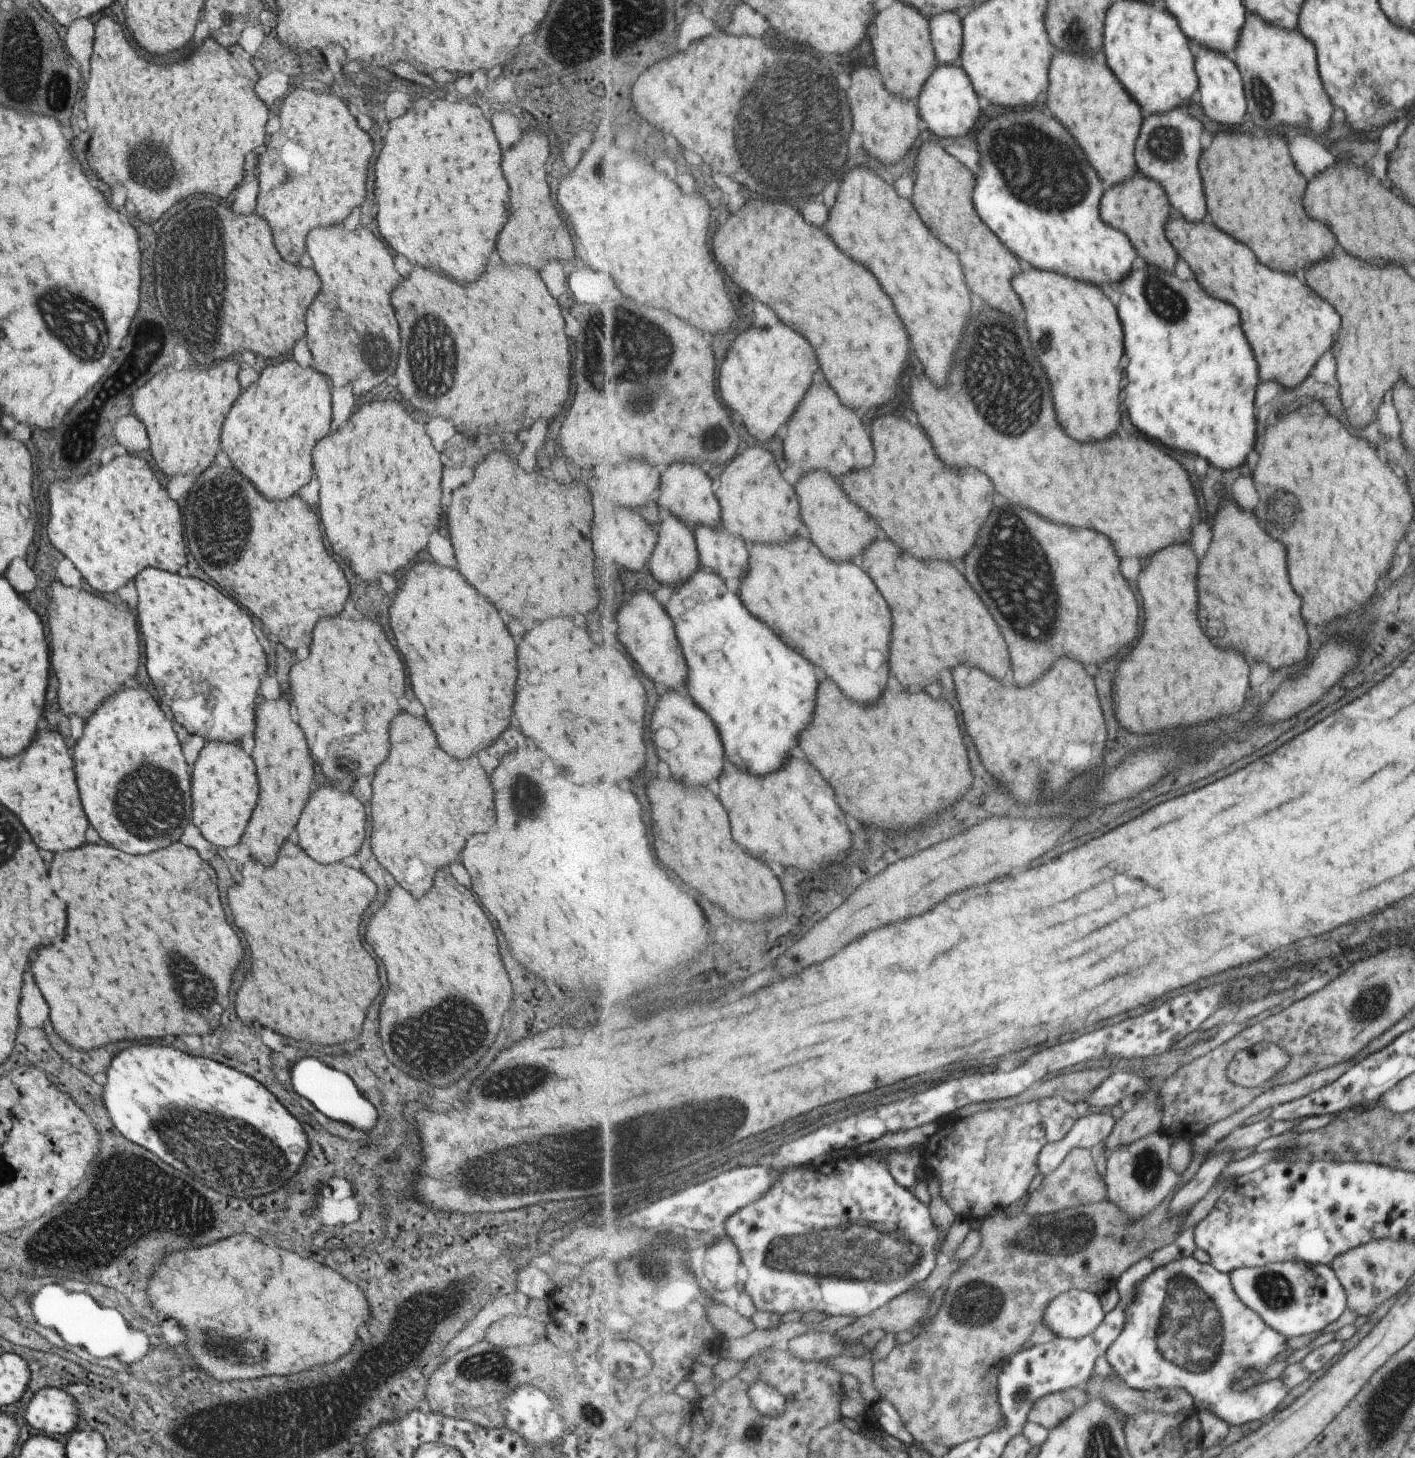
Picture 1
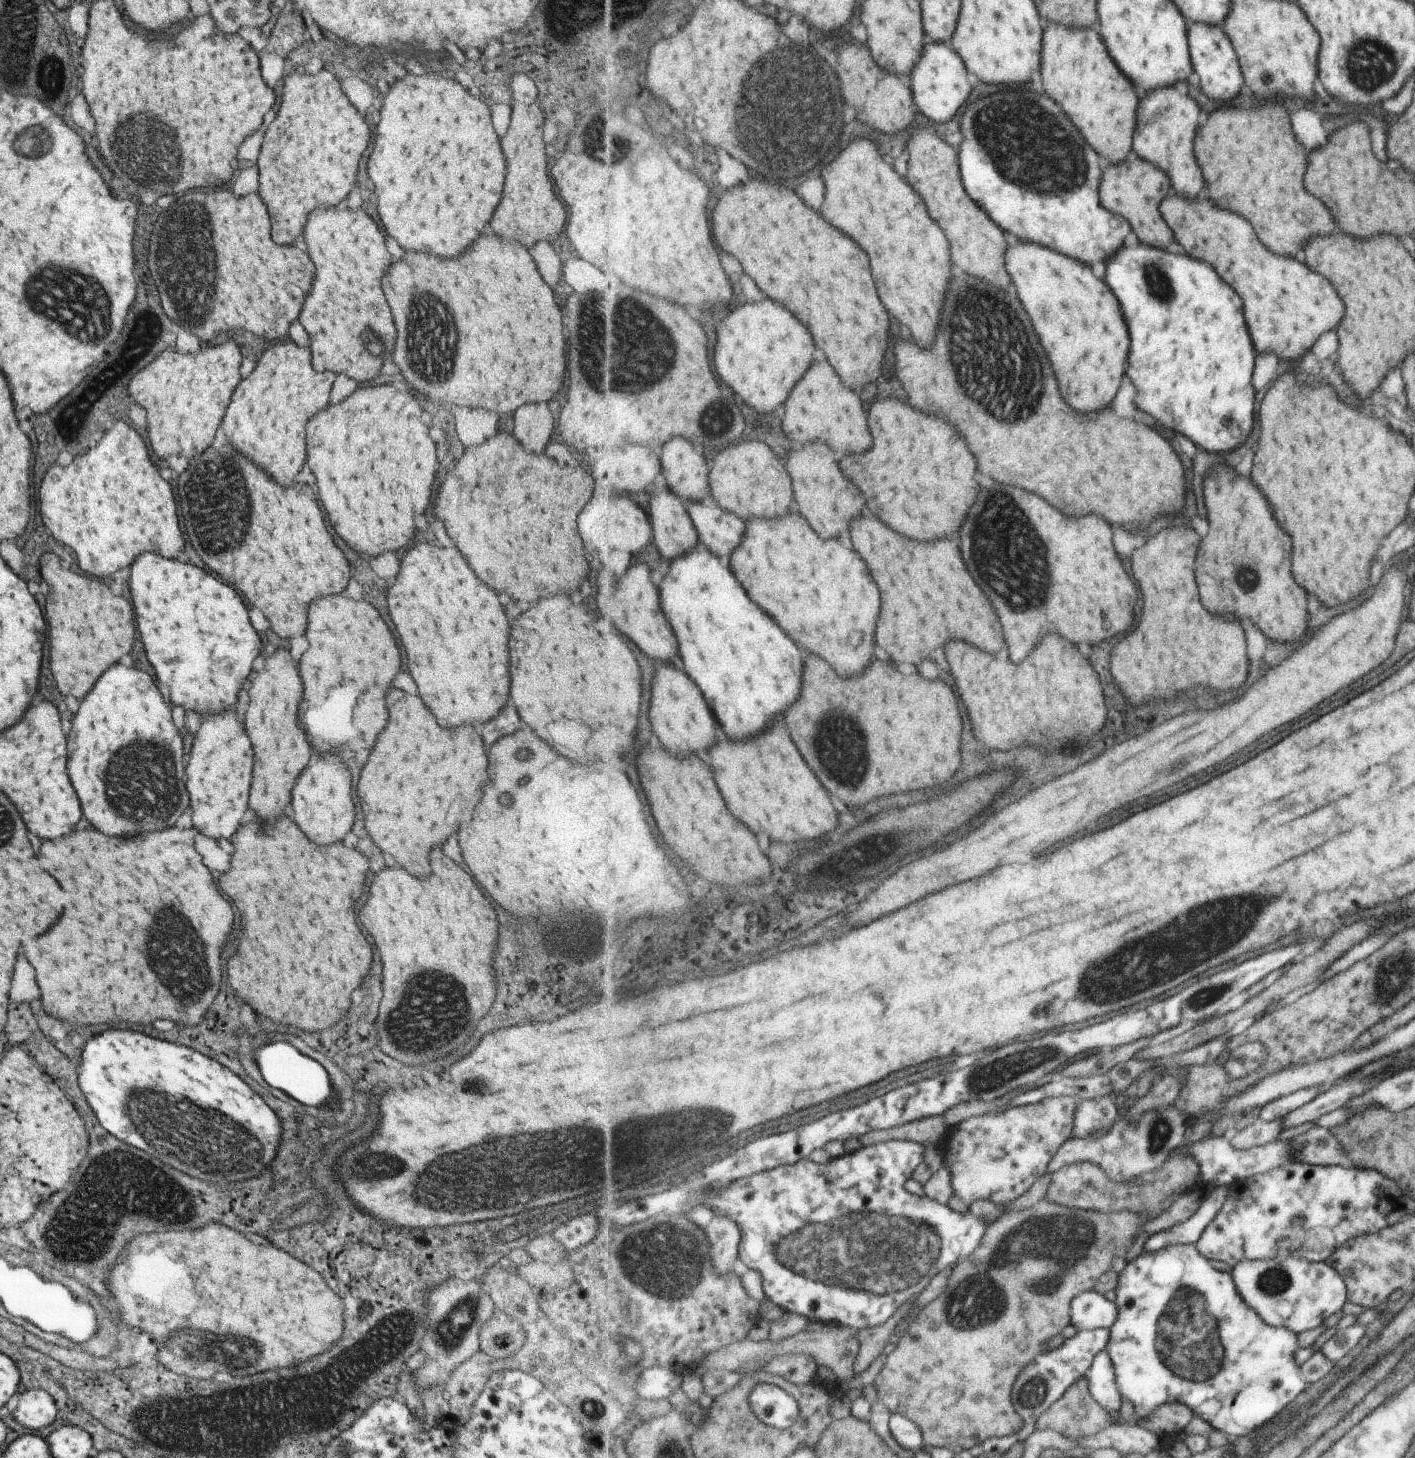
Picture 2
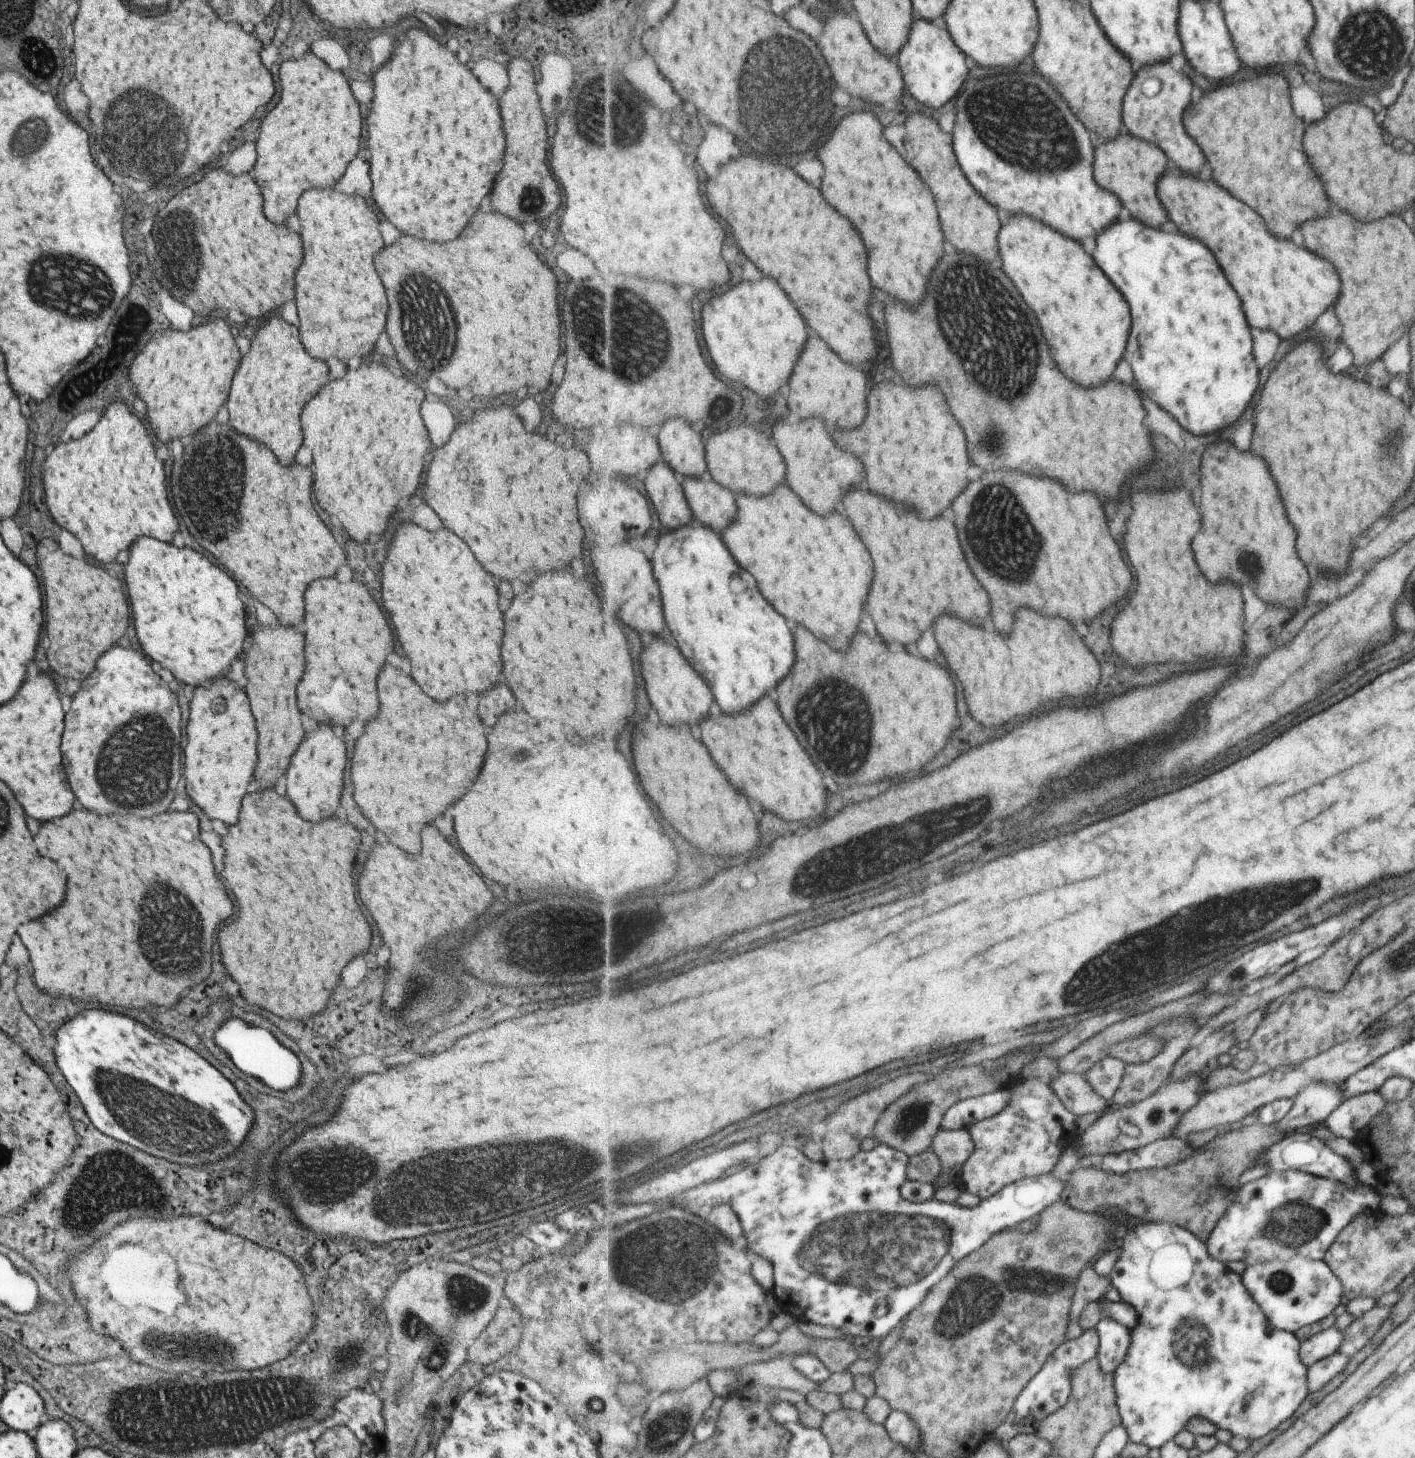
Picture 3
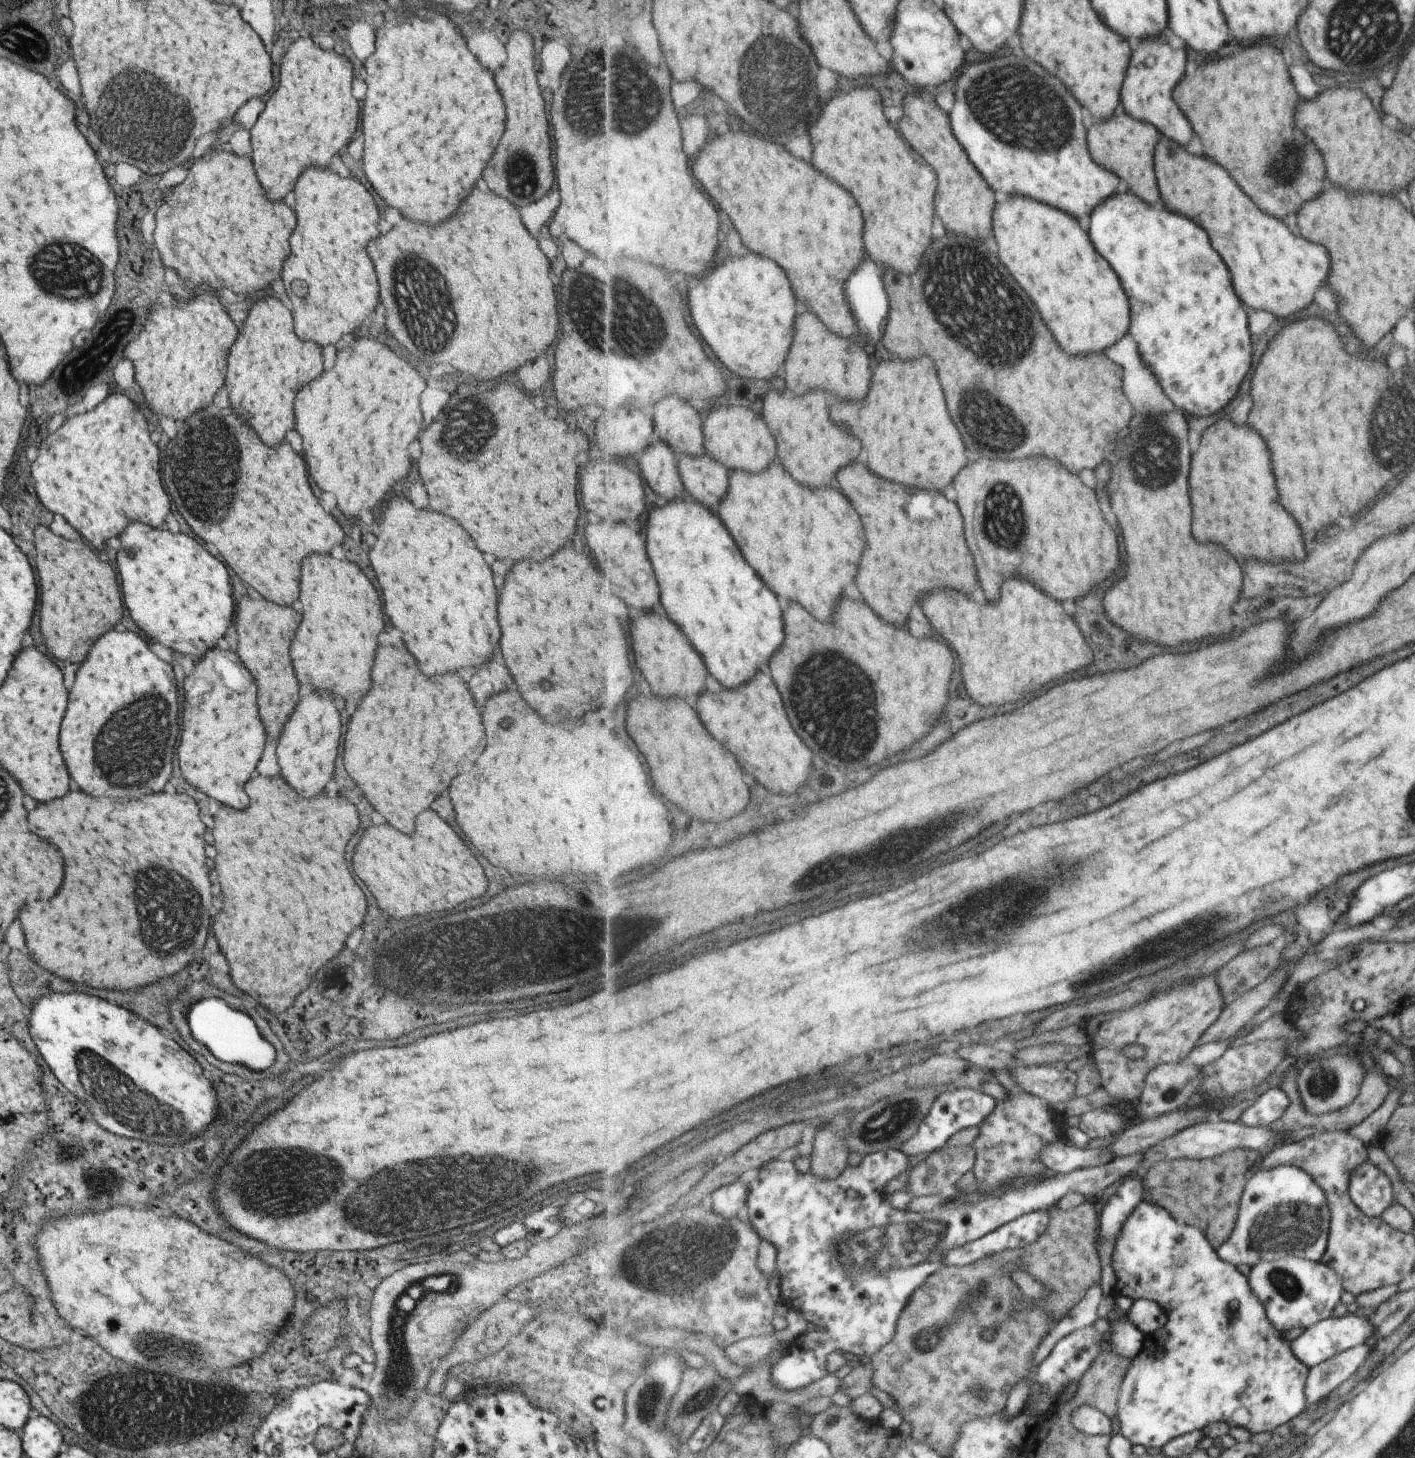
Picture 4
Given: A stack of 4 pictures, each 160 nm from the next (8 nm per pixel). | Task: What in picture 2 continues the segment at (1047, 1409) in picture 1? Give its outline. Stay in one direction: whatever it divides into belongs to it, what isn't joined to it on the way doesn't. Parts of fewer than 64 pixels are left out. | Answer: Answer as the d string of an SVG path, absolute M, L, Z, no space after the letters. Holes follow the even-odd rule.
M1084 1377L1039 1417L1037 1428L1052 1428L1065 1437L1079 1438L1101 1432L1113 1422L1111 1413L1091 1394Z

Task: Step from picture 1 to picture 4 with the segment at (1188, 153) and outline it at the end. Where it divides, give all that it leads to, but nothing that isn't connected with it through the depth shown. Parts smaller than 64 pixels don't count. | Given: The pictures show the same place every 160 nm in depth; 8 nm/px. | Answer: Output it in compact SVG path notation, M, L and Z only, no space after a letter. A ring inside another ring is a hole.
M1164 36L1146 39L1139 44L1136 51L1133 51L1126 82L1123 83L1121 102L1128 115L1135 120L1152 124L1161 134L1165 134L1167 138L1175 140L1181 146L1187 146L1195 136L1189 120L1173 100L1173 90L1185 78L1185 68L1187 68L1187 54L1183 50L1173 50L1165 42Z

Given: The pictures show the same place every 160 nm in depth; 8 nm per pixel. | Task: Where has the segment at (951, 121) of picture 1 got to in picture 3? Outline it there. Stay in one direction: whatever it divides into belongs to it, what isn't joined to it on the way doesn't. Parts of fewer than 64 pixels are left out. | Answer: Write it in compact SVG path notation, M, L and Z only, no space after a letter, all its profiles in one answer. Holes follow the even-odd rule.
M917 17L908 44L898 54L898 64L906 80L907 93L931 111L945 107L957 98L969 76L965 55L944 24Z

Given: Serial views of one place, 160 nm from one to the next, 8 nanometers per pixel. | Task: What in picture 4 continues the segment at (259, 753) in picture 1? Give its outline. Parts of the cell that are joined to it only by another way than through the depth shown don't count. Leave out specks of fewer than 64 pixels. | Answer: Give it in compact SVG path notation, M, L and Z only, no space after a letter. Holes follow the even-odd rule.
M247 598L239 600L239 608L235 614L237 616L233 618L233 624L238 636L237 656L257 686L257 708L265 734L271 740L277 740L283 722L289 718L299 698L297 680L293 676L289 660L289 644L295 628L299 626L299 614L291 608L267 604L265 600L253 602Z

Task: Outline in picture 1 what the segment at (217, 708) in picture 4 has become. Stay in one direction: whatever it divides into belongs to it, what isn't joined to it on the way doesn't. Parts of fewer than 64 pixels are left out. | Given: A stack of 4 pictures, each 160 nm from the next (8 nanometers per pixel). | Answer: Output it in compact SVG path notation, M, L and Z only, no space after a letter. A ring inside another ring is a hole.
M206 741L194 764L191 777L191 818L201 836L214 848L235 846L240 841L256 805L258 782L252 758L237 743Z

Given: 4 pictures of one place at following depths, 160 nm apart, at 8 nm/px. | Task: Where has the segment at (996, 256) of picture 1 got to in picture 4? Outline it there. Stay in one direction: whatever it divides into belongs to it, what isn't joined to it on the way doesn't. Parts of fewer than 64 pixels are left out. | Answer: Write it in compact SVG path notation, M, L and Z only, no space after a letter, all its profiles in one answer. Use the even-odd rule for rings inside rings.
M918 92L903 100L903 116L898 122L902 137L939 172L939 216L949 232L965 234L975 240L987 240L993 232L995 207L999 202L994 189L969 160L953 134L954 128L948 115L937 102L922 102Z

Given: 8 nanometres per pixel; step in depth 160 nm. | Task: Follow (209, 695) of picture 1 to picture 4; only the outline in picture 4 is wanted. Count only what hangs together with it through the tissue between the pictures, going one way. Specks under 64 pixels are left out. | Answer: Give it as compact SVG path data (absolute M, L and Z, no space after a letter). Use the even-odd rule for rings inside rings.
M133 522L123 530L123 534L119 536L119 544L121 548L117 552L117 572L123 590L123 604L129 610L131 620L151 642L159 642L181 656L189 654L193 662L198 661L215 646L221 636L225 636L229 624L233 624L235 610L225 566L193 538L161 528L147 528L139 522Z

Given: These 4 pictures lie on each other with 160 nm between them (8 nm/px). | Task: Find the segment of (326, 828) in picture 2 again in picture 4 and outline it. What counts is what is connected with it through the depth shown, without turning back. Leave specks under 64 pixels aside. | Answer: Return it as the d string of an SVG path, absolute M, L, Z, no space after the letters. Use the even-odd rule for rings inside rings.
M309 692L309 696L303 698L289 715L287 724L283 726L283 732L277 740L277 748L275 748L283 780L291 788L295 788L299 796L311 798L311 796L317 796L325 788L335 768L333 762L337 756L337 748L339 748L339 736L341 736L339 714L331 698Z

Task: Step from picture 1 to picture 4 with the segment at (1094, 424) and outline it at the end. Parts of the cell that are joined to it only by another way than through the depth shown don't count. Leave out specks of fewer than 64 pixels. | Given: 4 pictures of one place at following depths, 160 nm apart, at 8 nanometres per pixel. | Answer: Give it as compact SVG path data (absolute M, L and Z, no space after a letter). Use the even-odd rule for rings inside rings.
M1017 195L1005 198L1005 202L1007 204L1003 204L1001 197L994 212L995 236L1001 248L1001 260L1019 280L1019 284L1027 288L1027 294L1035 300L1035 304L1039 304L1039 312L1043 312L1047 326L1051 332L1055 332L1055 338L1063 350L1071 356L1087 356L1115 346L1130 330L1129 298L1111 264L1095 250L1090 233L1079 226L1074 216L1057 207Z

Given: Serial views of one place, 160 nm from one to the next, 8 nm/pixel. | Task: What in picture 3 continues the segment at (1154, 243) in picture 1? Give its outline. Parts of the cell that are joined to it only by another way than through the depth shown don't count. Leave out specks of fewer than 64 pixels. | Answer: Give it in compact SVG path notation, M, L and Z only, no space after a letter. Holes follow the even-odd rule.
M1124 131L1118 139L1097 146L1094 177L1105 190L1115 193L1122 200L1127 215L1141 220L1145 226L1161 228L1167 222L1168 212L1159 198L1158 188L1170 166L1162 148Z

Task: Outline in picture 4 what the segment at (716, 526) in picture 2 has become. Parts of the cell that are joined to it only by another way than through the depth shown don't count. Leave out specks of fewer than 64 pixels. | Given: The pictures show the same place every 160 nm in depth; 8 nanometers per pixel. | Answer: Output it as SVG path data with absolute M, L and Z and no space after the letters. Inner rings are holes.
M705 454L700 457L681 456L678 458L678 469L689 496L703 503L711 511L716 511L729 492L731 472L728 468L711 455Z

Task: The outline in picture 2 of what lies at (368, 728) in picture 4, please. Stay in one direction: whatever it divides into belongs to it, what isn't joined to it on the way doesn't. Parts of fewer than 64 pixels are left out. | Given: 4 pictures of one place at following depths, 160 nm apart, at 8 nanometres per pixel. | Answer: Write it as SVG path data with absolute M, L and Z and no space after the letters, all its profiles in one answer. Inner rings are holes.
M399 690L387 692L387 726L375 742L375 752L371 752L369 762L363 766L357 784L357 798L365 816L383 818L383 820L363 820L365 830L371 836L373 844L389 854L407 874L415 878L429 876L429 850L443 848L443 842L459 824L463 824L463 812L475 812L479 808L479 792L487 782L487 756L479 736L471 726L443 730L437 726L435 718L423 702L415 696L409 696Z

